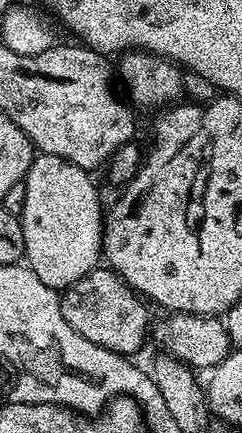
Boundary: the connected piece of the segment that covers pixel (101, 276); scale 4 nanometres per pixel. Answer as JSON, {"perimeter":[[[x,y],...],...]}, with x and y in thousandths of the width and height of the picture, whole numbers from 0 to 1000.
{"perimeter":[[[368,626],[360,635],[331,640],[331,649],[269,665],[248,688],[264,741],[281,741],[281,751],[298,751],[298,760],[331,769],[331,778],[364,778],[364,788],[525,824],[554,824],[599,797],[603,783],[612,792],[612,776],[628,764],[624,711],[607,693],[541,667],[471,626]]]}

